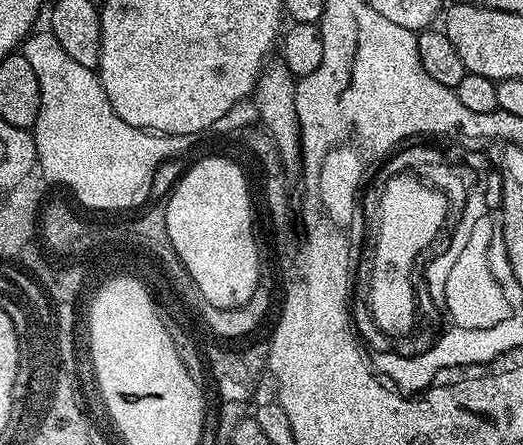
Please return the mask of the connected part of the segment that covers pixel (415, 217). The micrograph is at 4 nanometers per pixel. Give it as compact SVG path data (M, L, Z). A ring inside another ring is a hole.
M396 172L384 186L380 194L380 231L376 234L376 247L372 250L372 271L368 274L366 293L369 303L376 305L376 322L384 326L384 330L392 330L392 334L400 334L400 330L408 330L408 322L412 322L412 290L408 290L408 266L412 266L412 254L436 234L436 226L440 226L440 218L448 218L448 196L443 189L435 190L424 182L419 182L412 172Z

